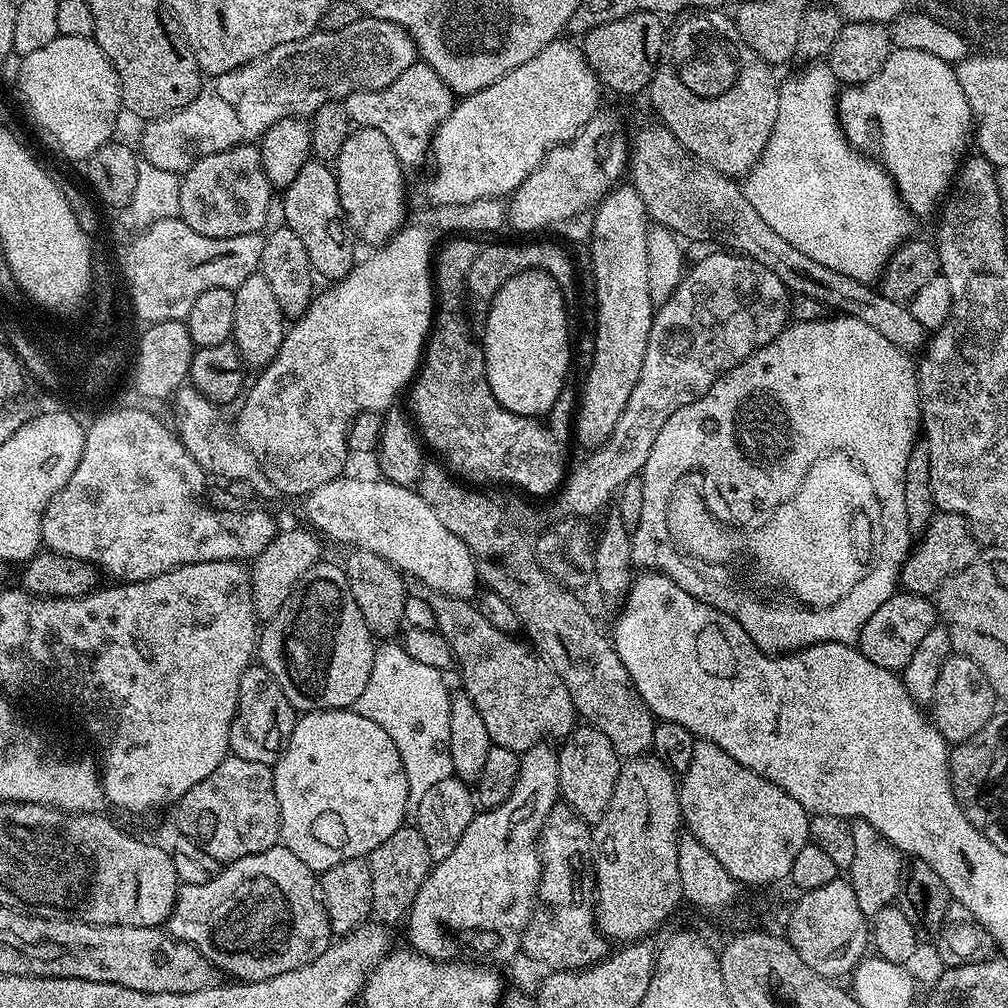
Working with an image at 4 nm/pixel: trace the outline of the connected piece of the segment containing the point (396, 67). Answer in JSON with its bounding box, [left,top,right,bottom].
[139,15,417,174]

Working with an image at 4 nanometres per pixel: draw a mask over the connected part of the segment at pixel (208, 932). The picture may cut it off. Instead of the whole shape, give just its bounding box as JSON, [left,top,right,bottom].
[166,846,334,982]

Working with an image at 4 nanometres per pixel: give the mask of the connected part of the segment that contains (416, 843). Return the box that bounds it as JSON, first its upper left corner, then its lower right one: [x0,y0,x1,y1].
[366,826,434,925]

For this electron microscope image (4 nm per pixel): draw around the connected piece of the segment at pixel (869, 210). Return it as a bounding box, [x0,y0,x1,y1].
[742,62,913,282]

